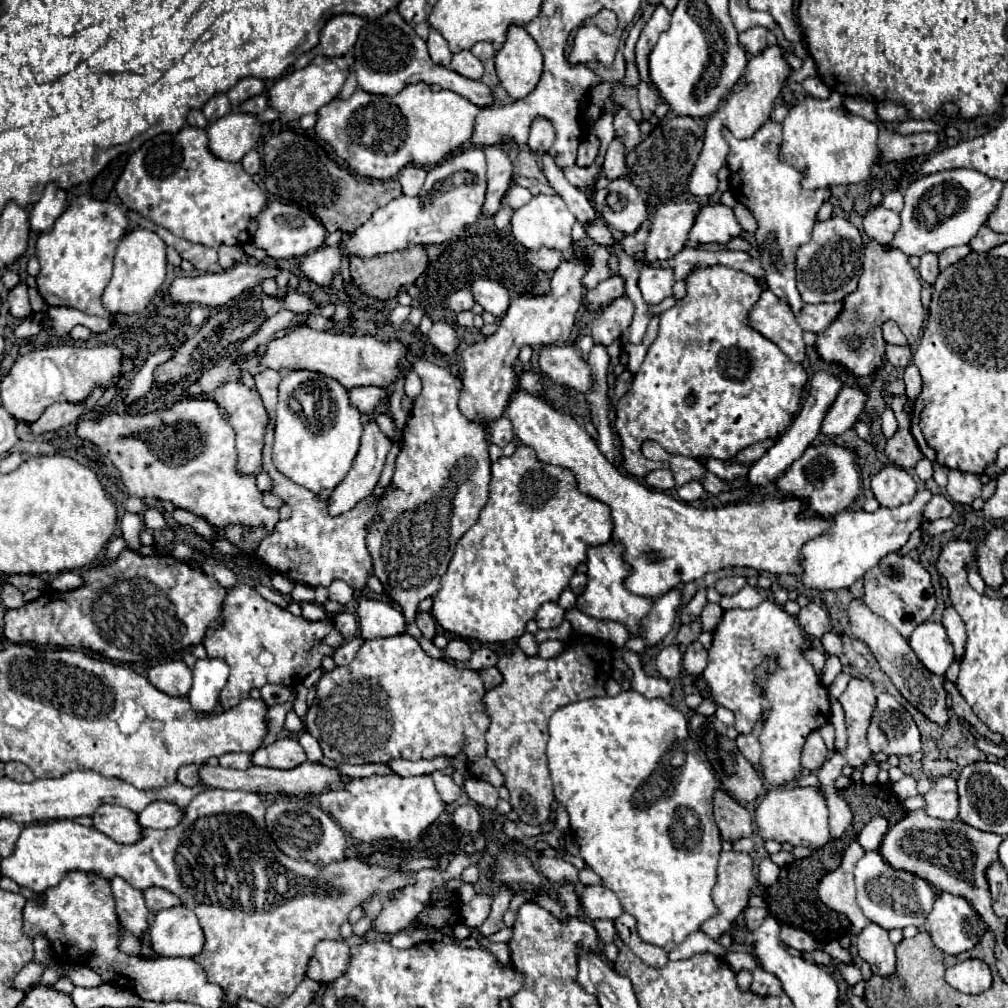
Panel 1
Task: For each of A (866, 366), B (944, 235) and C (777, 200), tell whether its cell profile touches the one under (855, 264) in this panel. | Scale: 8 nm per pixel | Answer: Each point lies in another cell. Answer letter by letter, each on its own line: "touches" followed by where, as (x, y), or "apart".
A: touches (860, 273)
B: apart
C: touches (795, 264)

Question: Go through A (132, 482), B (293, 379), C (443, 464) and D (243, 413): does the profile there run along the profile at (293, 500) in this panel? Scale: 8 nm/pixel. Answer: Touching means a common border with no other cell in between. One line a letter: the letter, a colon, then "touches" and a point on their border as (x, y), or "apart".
A: touches (266, 536)
B: touches (273, 443)
C: touches (368, 534)
D: touches (266, 426)

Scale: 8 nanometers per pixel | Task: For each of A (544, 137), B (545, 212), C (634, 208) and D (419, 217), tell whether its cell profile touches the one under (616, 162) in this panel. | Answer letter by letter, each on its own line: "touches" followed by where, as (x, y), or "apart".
A: apart
B: apart
C: touches (617, 177)
D: apart

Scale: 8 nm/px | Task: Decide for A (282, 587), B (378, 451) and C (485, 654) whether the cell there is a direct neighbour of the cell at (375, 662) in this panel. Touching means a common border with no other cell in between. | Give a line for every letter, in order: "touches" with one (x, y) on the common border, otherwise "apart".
A: apart
B: apart
C: touches (471, 668)

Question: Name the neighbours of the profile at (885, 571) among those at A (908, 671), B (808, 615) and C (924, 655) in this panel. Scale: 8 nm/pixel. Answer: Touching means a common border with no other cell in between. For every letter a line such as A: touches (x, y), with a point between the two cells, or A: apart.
A: touches (884, 618)
B: apart
C: touches (917, 626)

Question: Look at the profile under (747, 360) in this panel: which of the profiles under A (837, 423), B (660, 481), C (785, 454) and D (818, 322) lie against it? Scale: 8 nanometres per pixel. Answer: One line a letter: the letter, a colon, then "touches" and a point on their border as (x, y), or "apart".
A: apart
B: touches (654, 470)
C: touches (799, 409)
D: apart

